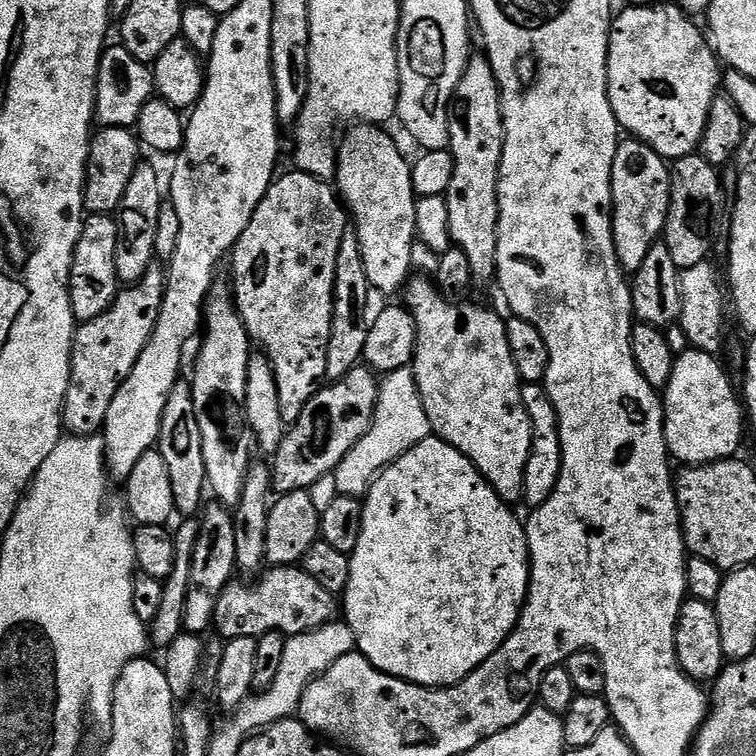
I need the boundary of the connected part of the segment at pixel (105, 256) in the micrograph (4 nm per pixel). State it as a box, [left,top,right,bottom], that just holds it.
[68,214,118,321]

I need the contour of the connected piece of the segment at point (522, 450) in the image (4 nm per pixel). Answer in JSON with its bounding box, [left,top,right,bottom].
[406,279,532,505]

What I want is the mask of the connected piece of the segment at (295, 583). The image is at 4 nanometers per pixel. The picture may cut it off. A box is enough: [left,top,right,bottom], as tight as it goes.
[212,566,338,641]

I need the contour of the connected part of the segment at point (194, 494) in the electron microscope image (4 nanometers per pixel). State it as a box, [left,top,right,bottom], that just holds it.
[158,383,208,518]

